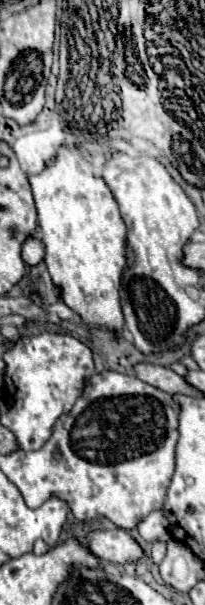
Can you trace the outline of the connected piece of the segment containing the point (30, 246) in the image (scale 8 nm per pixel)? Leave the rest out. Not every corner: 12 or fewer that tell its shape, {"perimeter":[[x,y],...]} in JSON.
{"perimeter":[[29,238],[23,244],[23,260],[29,266],[41,262],[41,242]]}

